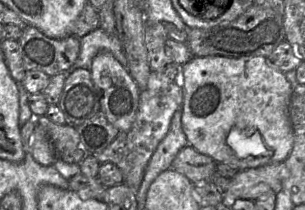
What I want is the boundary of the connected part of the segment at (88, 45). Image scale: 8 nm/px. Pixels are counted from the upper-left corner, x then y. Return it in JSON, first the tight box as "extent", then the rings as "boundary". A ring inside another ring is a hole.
{"extent":[71,27,127,72],"boundary":[[[101,27],[89,32],[80,39],[80,53],[71,72],[77,68],[90,69],[93,58],[100,52],[110,52],[127,68],[127,58],[122,42],[117,34],[108,34]]]}

